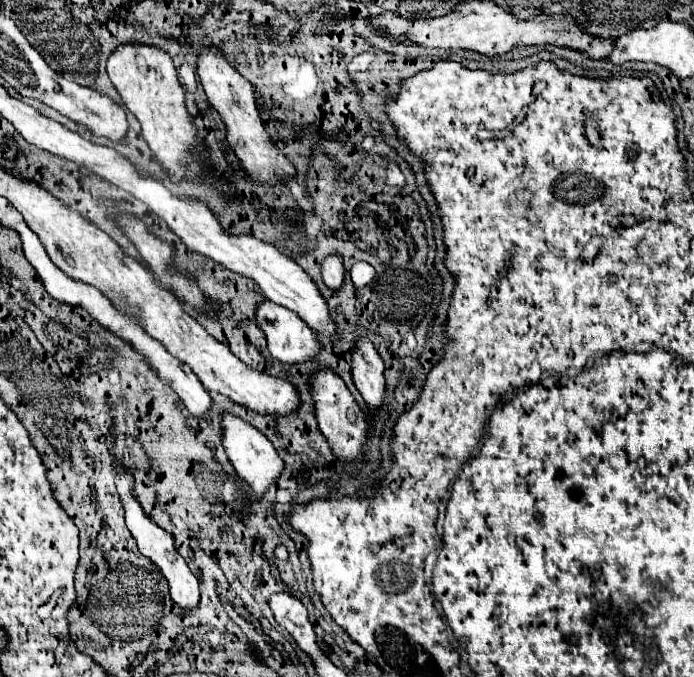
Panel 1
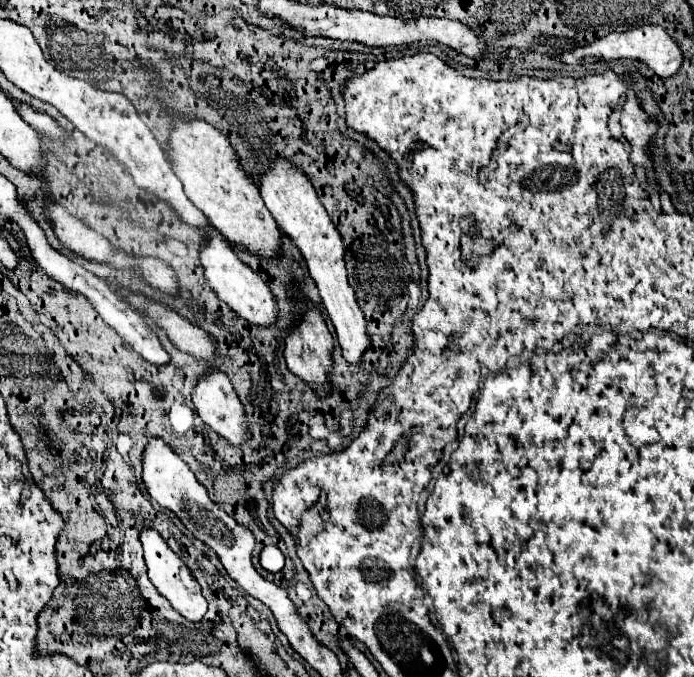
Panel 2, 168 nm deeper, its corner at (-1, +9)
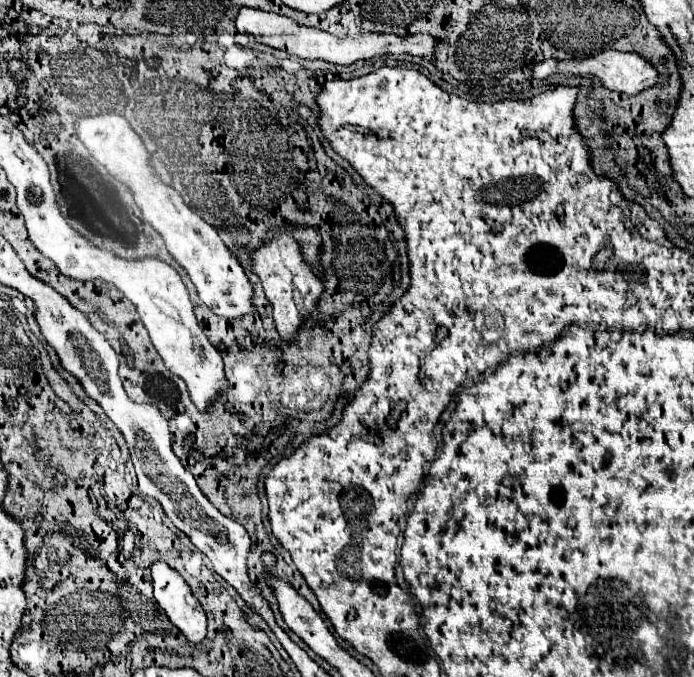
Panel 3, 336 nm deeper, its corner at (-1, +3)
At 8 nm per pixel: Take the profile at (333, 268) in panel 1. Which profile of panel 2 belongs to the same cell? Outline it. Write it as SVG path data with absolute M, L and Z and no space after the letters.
M275 160L269 164L269 168L261 174L259 192L277 220L281 232L293 240L293 244L299 248L303 260L307 262L307 270L317 284L321 302L337 330L337 340L343 350L343 358L351 364L359 362L363 352L371 346L371 338L367 336L367 322L363 318L361 308L357 306L357 300L353 296L353 288L347 282L345 272L345 260L343 260L343 242L341 236L331 222L329 214L325 212L323 204L319 202L313 184L309 178L293 166L289 160Z

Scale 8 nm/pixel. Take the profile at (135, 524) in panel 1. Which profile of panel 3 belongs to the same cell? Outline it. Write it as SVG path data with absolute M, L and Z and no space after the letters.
M153 562L149 570L157 604L191 642L201 642L207 632L207 614L193 596L189 584L165 562Z

